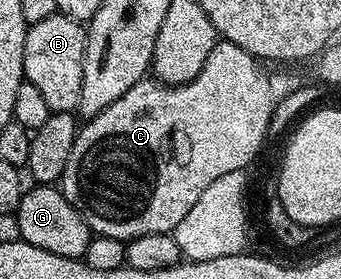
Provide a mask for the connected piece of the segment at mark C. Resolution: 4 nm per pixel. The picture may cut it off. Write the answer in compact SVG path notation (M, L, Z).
M219 41L208 53L208 61L204 61L204 69L196 73L196 77L187 83L171 85L169 83L160 83L153 77L142 79L120 101L112 101L108 109L104 109L99 115L92 119L85 120L84 125L79 126L78 136L72 149L72 157L68 157L68 165L64 169L60 180L60 190L68 202L74 206L84 217L84 221L90 226L94 235L107 235L116 237L123 241L129 241L136 237L144 237L144 233L172 233L180 221L184 221L184 216L188 214L188 209L200 201L200 193L212 185L212 181L217 181L219 177L224 177L224 173L233 171L246 171L249 163L258 155L258 150L262 147L262 142L266 139L266 130L270 127L270 118L276 112L276 106L271 98L272 84L268 76L262 72L263 64L254 56L249 55L240 45Z

